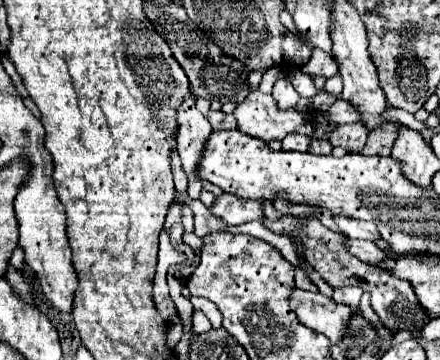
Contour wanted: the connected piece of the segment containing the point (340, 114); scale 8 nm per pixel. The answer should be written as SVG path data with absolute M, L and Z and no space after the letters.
M336 99L336 103L328 109L328 115L330 115L330 121L340 123L340 125L342 123L354 123L360 119L360 111L344 99Z

